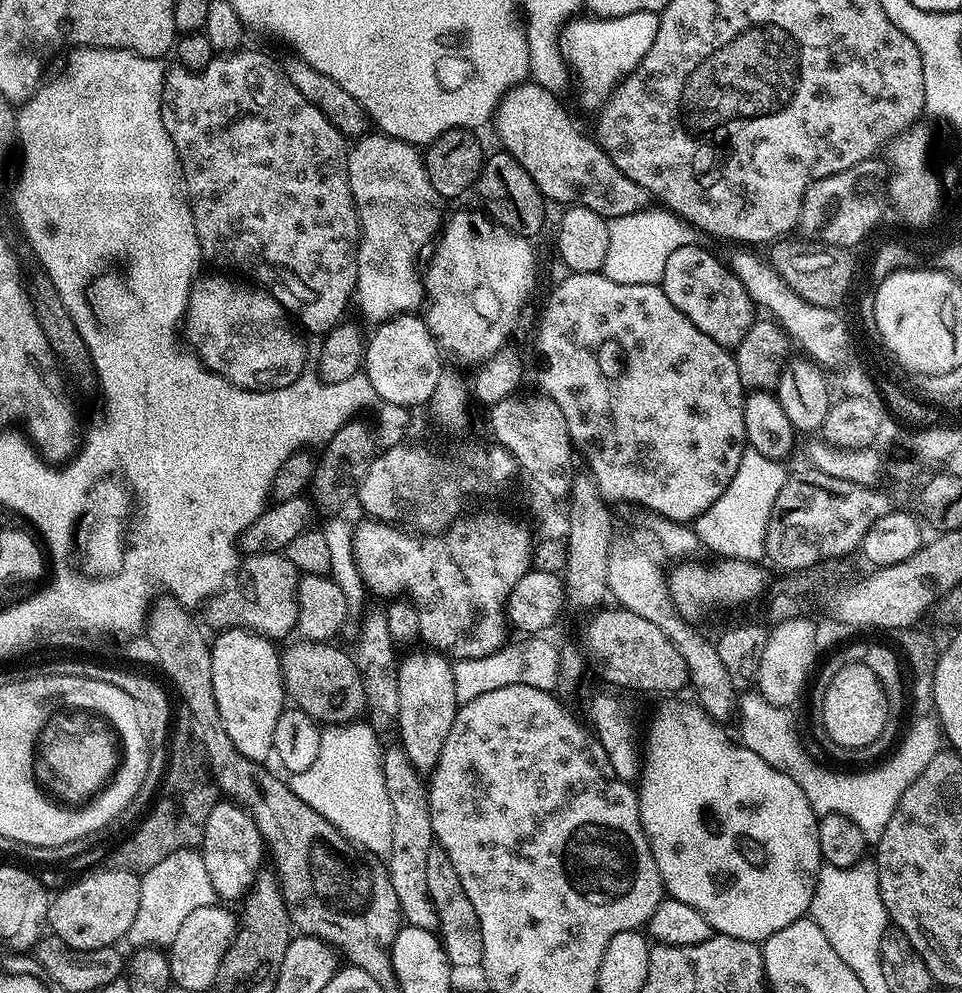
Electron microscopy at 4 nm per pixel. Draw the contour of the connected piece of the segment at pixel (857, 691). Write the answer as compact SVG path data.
M855 662L841 663L840 668L822 699L821 722L830 739L845 750L870 746L882 734L888 721L886 694L882 694L882 686L878 678L874 678L874 670L865 664Z

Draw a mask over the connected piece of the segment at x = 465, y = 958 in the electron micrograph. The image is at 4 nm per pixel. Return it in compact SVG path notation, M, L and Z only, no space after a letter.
M439 846L432 847L426 861L426 890L438 916L438 935L448 963L456 970L479 969L482 962L482 926L478 926L478 914L474 914L470 898L466 898L466 890L462 890L462 882L458 882L454 865Z

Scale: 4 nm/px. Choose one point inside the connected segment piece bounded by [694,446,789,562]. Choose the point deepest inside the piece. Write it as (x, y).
(735, 526)

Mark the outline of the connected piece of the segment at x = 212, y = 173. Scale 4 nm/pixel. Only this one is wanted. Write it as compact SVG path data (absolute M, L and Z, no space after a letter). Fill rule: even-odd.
M235 50L213 55L212 60L201 72L192 72L179 66L169 67L164 74L162 86L162 122L166 126L166 134L174 142L180 155L180 165L184 171L184 184L188 187L188 205L192 207L194 230L198 234L200 255L205 261L213 264L213 269L227 270L229 273L241 272L253 285L269 292L281 304L284 311L294 317L295 323L308 332L323 334L334 325L345 319L344 312L350 308L356 290L358 278L358 250L360 249L360 219L356 213L356 203L352 201L352 191L348 181L349 141L318 110L318 106L310 106L302 94L286 78L283 67L276 64L264 52L244 52Z

